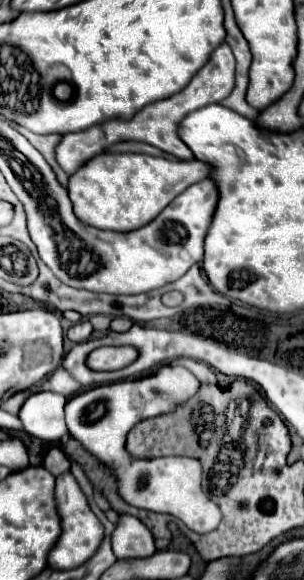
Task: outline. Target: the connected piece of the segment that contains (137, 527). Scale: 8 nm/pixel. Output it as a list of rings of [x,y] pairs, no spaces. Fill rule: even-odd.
[[[119,514],[119,520],[111,534],[111,546],[119,560],[146,558],[153,554],[153,550],[157,550],[151,532],[131,514]]]

